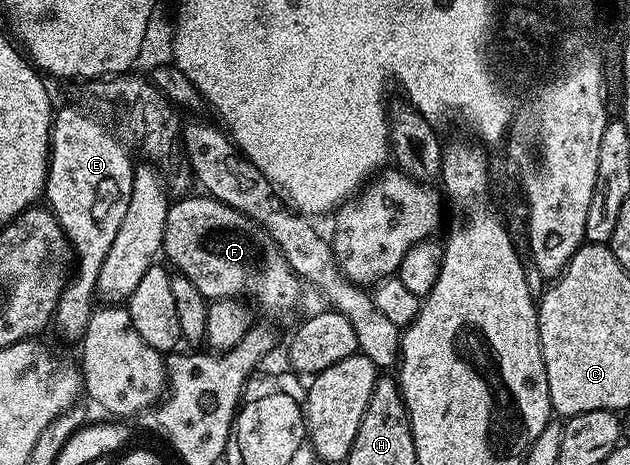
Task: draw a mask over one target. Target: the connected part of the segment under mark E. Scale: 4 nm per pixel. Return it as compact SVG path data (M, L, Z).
M70 106L55 111L51 126L51 140L49 142L49 159L48 159L48 172L47 172L47 184L45 186L45 199L49 200L50 209L60 222L60 226L64 230L64 235L69 241L69 245L73 250L73 253L78 256L78 268L73 271L71 278L65 283L64 290L59 296L59 302L56 305L56 310L53 314L52 329L54 328L55 334L64 342L70 344L76 342L81 343L85 336L86 328L89 327L90 316L94 309L94 303L92 300L96 298L96 284L98 280L98 272L101 271L102 261L105 259L106 253L109 252L111 244L114 242L114 238L118 234L118 227L122 224L122 219L126 214L126 206L129 204L130 192L133 190L133 172L135 170L134 161L132 162L127 150L124 148L125 143L103 122L93 115L88 116L86 113L72 108Z

